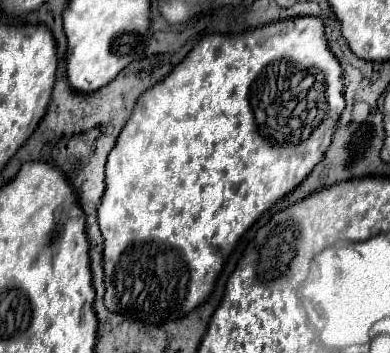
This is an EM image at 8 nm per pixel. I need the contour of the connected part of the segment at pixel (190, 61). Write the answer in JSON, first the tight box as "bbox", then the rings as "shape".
{"bbox":[99,16,345,324],"shape":[[[305,16],[271,22],[267,26],[237,36],[205,36],[189,52],[189,56],[171,70],[169,76],[165,76],[159,84],[141,94],[131,118],[127,120],[125,128],[117,138],[115,148],[107,158],[107,188],[99,204],[99,228],[105,240],[105,306],[111,312],[123,314],[145,324],[165,324],[167,320],[177,320],[189,314],[211,296],[225,258],[231,254],[237,240],[263,216],[263,212],[267,212],[277,200],[293,192],[321,162],[327,146],[331,144],[339,116],[345,108],[341,74],[341,64],[327,46],[323,22],[319,18]]]}

